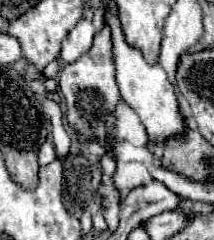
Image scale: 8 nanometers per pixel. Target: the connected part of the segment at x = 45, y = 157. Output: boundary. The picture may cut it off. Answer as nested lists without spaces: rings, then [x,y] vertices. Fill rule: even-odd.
[[[43,143],[41,149],[39,149],[39,165],[49,165],[55,159],[57,159],[55,147],[51,143]]]

